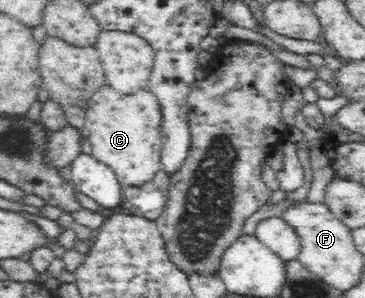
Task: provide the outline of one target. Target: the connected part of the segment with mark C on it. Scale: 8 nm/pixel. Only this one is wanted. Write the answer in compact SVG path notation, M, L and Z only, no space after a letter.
M106 83L92 94L82 132L92 145L91 154L114 171L122 187L140 187L156 179L154 175L162 170L160 105L148 89L120 99L114 97L114 91Z

